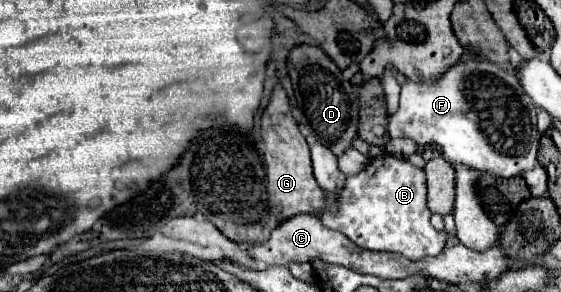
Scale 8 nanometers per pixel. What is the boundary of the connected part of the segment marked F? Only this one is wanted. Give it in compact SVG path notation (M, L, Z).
M468 54L460 58L454 66L450 66L444 74L440 74L436 80L414 82L406 78L404 90L400 94L398 112L388 122L388 136L410 138L418 144L418 148L426 144L436 144L440 146L442 156L452 166L464 164L482 172L496 174L500 178L518 176L538 164L536 152L540 134L536 130L536 106L532 104L530 96L526 96L514 74L508 74L498 64L486 58L478 60L470 58Z

